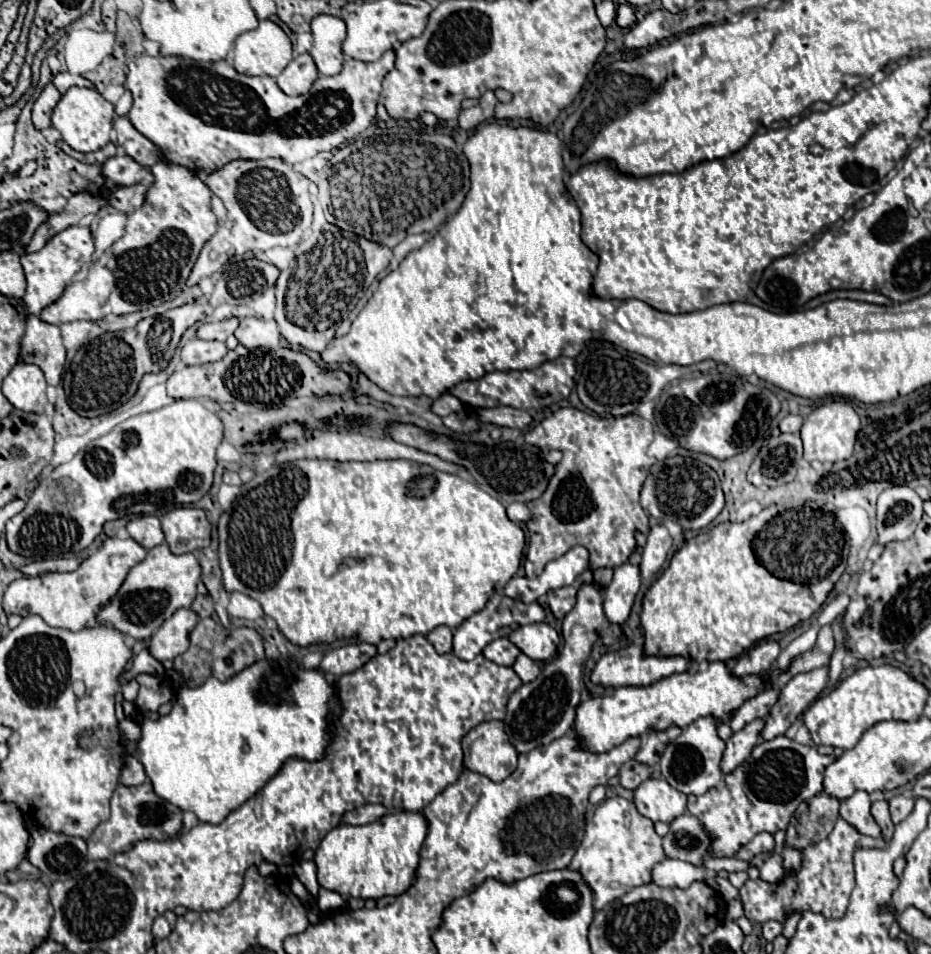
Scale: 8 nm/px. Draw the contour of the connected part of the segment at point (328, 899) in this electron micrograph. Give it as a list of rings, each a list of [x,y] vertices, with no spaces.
[[[320,887],[320,891],[318,891],[318,907],[320,907],[322,913],[328,914],[331,911],[344,909],[347,904],[336,891],[328,891],[328,889]]]

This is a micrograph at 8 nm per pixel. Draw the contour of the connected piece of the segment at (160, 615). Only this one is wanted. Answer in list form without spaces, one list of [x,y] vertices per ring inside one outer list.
[[[166,543],[148,551],[146,559],[130,569],[118,595],[98,613],[100,625],[110,625],[134,639],[146,641],[180,607],[190,607],[200,581],[200,563],[192,553],[174,555]]]

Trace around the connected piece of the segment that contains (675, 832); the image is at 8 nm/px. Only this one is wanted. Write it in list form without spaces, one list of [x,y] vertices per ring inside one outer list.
[[[688,811],[674,819],[674,823],[670,823],[670,831],[662,839],[666,857],[680,859],[696,867],[700,867],[710,855],[710,843],[712,837],[704,829],[704,825]]]

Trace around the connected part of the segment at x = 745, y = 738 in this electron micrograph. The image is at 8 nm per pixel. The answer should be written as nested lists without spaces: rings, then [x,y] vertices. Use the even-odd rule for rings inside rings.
[[[754,719],[742,731],[734,733],[726,741],[726,751],[724,751],[724,757],[722,757],[722,763],[720,763],[724,773],[734,771],[742,761],[746,761],[750,757],[754,745],[760,741],[762,727],[764,727],[764,719]]]

